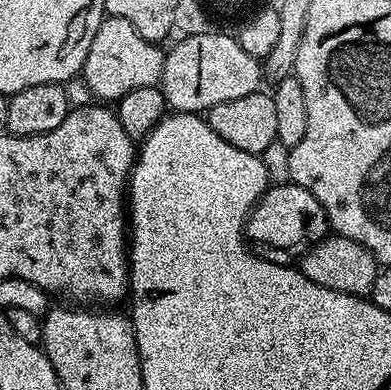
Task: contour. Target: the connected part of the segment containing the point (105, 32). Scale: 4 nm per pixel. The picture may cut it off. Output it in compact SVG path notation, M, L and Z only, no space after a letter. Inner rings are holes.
M106 16L96 30L96 38L92 38L92 46L88 46L88 58L84 58L80 80L94 95L91 97L102 102L117 102L132 90L155 87L161 81L166 65L166 52L158 48L161 47L155 41L140 38L132 22Z

